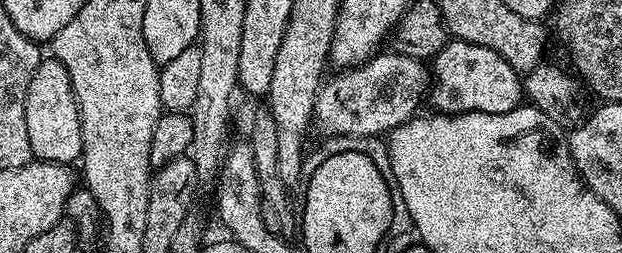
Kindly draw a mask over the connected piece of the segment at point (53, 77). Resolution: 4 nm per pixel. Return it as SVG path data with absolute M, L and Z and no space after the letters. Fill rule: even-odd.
M52 57L42 58L41 63L35 69L35 77L31 77L31 85L27 85L27 97L25 98L25 116L27 117L27 138L31 140L34 160L42 163L63 163L73 165L81 158L81 114L77 108L77 98L73 96L71 77L67 69L59 60Z

